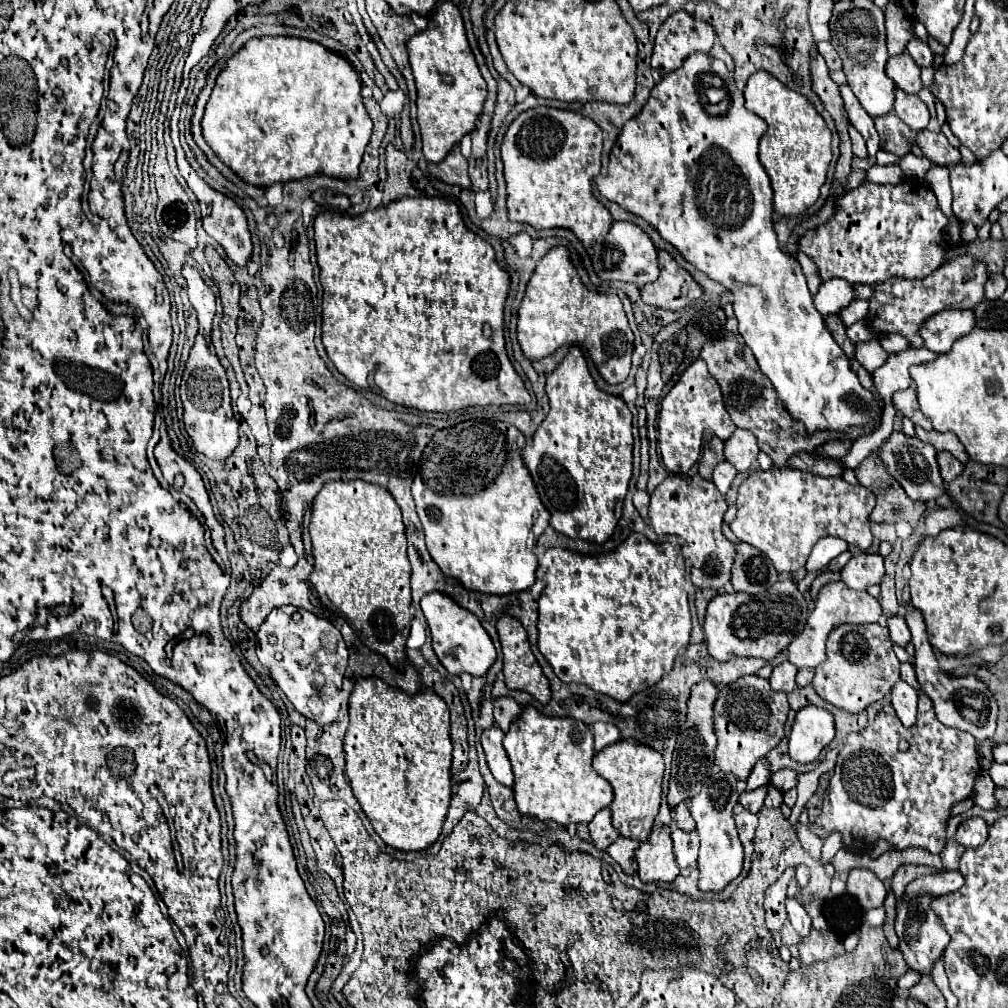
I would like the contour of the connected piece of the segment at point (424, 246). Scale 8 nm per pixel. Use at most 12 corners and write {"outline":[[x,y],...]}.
{"outline":[[455,202],[313,228],[323,344],[425,412],[531,402]]}

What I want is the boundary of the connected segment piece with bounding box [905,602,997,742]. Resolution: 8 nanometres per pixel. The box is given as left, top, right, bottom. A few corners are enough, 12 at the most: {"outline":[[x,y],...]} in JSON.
{"outline":[[905,602],[915,674],[941,724],[983,742],[997,700],[977,676],[937,664],[921,610]]}

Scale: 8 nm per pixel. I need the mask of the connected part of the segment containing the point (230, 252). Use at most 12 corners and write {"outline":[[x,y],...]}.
{"outline":[[173,138],[181,176],[199,200],[205,232],[245,268],[253,246],[243,210],[201,178]]}

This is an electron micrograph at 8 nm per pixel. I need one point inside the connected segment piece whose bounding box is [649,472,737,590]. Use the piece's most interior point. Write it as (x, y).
(690, 506)

